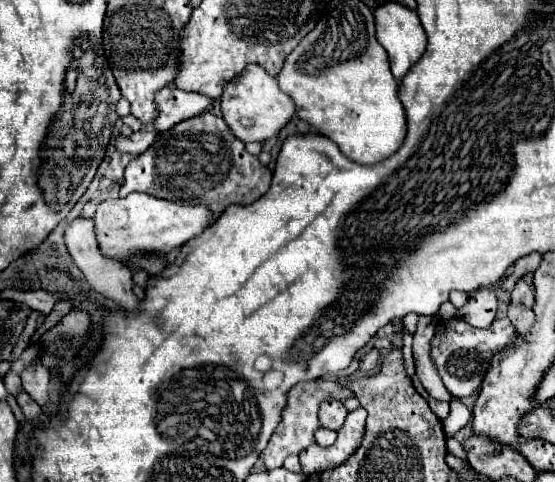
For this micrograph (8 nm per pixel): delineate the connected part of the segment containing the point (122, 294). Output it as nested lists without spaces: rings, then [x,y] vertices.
[[[87,218],[73,220],[65,230],[65,244],[67,244],[69,254],[73,256],[73,262],[79,266],[85,280],[89,282],[89,286],[97,294],[103,294],[105,298],[113,300],[125,314],[135,314],[139,310],[139,298],[133,292],[133,274],[129,274],[129,270],[125,270],[125,266],[121,266],[117,260],[107,258],[101,252],[99,244],[97,244],[97,234],[95,234],[95,228],[93,228],[93,220],[87,220]]]

